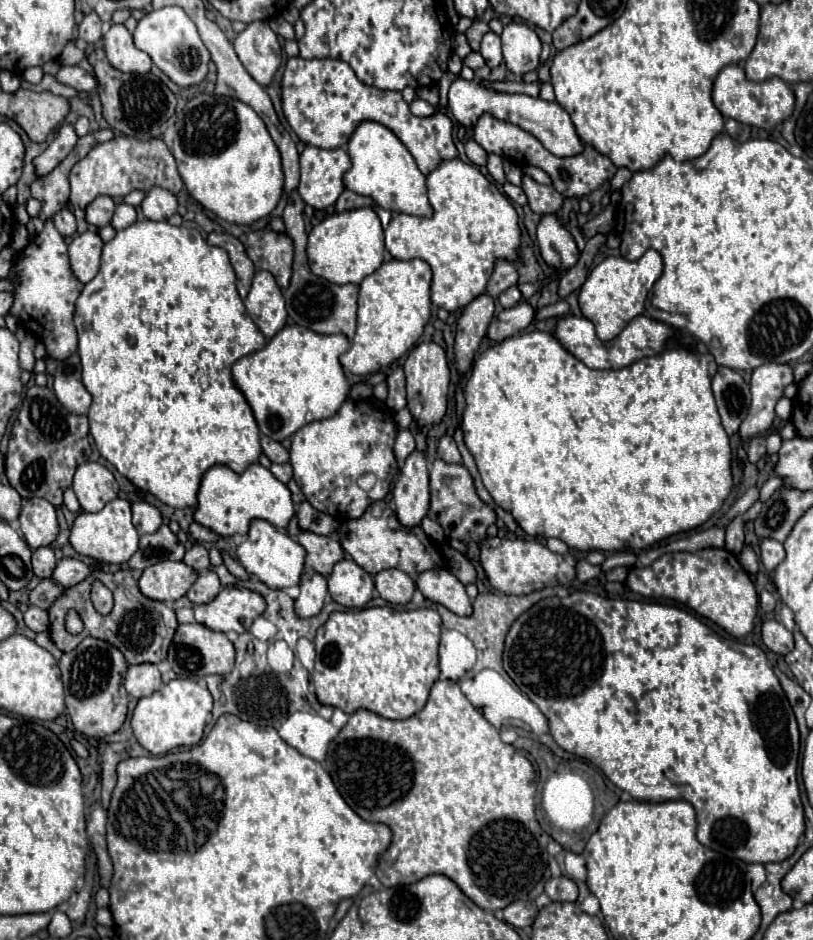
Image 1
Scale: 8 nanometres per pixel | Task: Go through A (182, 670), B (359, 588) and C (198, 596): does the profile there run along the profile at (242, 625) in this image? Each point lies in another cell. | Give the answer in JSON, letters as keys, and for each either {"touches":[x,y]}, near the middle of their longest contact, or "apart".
{"A":{"touches":[212,628]},"B":"apart","C":{"touches":[211,600]}}

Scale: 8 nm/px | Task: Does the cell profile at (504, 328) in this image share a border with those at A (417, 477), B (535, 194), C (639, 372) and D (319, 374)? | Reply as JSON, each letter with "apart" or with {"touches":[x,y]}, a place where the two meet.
{"A":"apart","B":"apart","C":{"touches":[508,337]},"D":"apart"}

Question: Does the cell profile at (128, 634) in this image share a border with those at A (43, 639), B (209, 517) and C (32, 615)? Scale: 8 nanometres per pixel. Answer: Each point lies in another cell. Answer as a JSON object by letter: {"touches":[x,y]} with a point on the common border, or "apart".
{"A":{"touches":[53,642]},"B":"apart","C":{"touches":[47,620]}}

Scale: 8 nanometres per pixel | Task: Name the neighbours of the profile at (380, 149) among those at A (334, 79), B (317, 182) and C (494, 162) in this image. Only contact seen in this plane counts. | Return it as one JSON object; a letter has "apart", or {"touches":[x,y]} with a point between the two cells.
{"A":{"touches":[395,135]},"B":{"touches":[350,165]},"C":"apart"}

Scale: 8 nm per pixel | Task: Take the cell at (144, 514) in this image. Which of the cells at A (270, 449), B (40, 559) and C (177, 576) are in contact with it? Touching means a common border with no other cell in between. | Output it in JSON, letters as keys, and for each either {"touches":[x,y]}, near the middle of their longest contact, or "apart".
{"A":"apart","B":"apart","C":"apart"}

